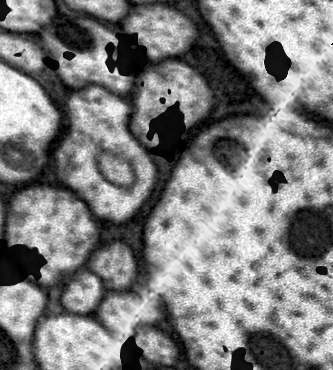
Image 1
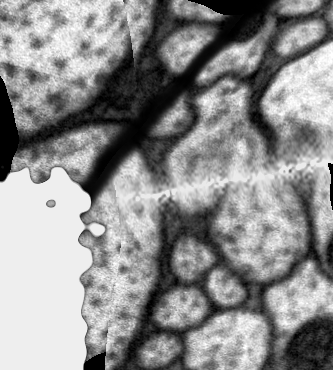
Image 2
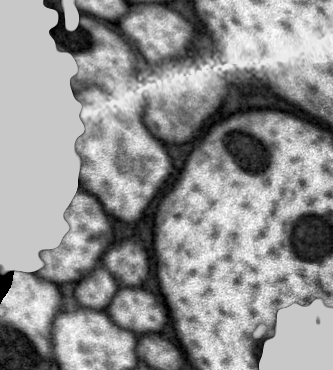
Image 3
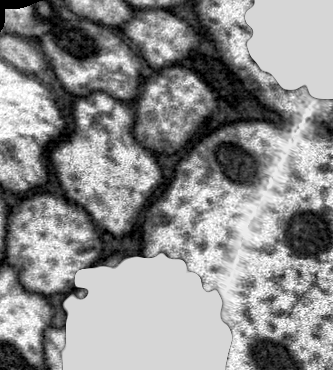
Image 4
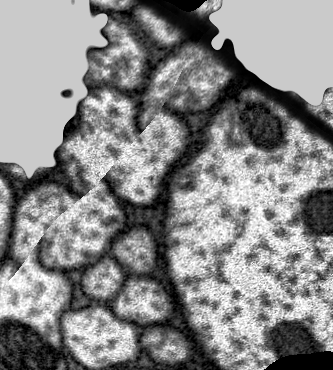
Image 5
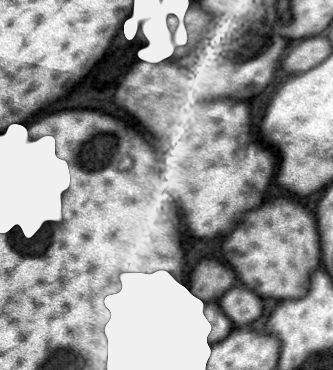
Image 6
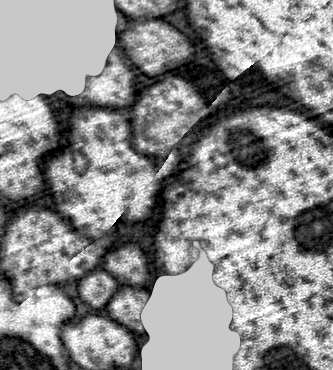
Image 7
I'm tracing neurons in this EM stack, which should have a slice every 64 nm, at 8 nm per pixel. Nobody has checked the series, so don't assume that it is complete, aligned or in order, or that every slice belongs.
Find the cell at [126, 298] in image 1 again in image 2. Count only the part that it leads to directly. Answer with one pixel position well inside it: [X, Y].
[183, 307]

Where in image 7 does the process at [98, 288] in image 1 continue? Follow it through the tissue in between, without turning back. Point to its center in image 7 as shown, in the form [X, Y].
[96, 290]

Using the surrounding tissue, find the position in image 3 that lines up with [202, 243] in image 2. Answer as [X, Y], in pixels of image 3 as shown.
[117, 243]

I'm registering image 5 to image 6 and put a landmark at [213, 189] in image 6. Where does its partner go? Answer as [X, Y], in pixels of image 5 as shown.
[134, 159]

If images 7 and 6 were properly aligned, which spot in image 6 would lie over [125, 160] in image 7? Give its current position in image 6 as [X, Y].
[190, 153]

